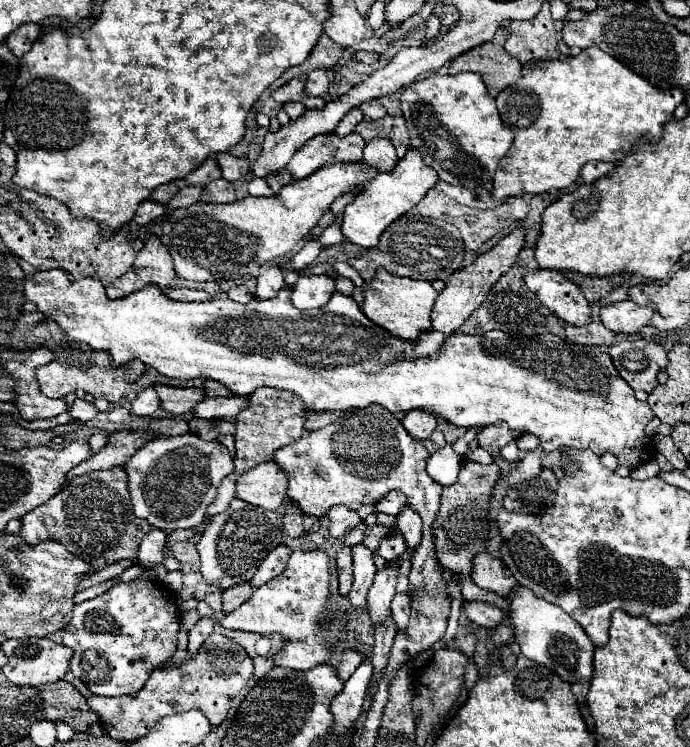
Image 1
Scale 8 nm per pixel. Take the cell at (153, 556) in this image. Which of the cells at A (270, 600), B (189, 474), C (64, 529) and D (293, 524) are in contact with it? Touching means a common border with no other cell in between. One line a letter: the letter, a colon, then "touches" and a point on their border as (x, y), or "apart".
A: apart
B: touches (161, 529)
C: touches (140, 541)
D: apart

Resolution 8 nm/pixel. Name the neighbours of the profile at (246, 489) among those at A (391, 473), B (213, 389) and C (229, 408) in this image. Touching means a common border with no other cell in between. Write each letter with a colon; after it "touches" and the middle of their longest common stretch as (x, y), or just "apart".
A: touches (284, 473)
B: apart
C: apart

